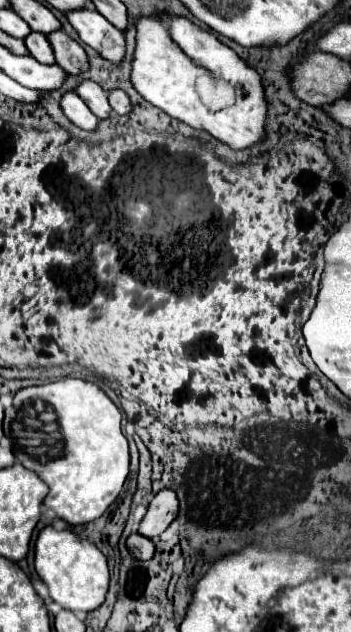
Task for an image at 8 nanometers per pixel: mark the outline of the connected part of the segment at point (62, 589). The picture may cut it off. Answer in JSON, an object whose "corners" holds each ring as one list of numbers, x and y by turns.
{"corners":[[45,526,39,532,35,542,35,570,47,584,53,602,71,612,91,612,105,600,109,584,107,558,93,542,73,534,71,530,59,532,51,526]]}

